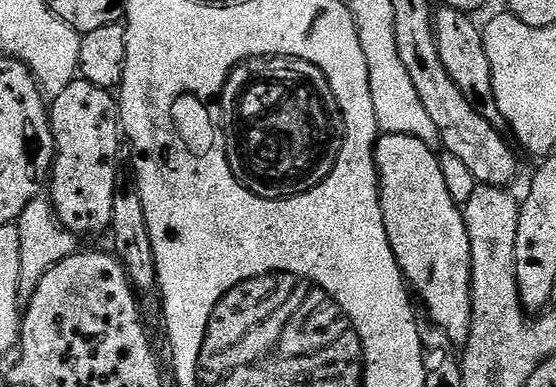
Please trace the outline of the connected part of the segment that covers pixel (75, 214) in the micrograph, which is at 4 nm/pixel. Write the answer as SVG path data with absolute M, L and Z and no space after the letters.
M75 79L48 105L56 152L48 178L48 200L58 220L75 235L106 233L112 223L112 199L120 180L120 118L115 94Z

